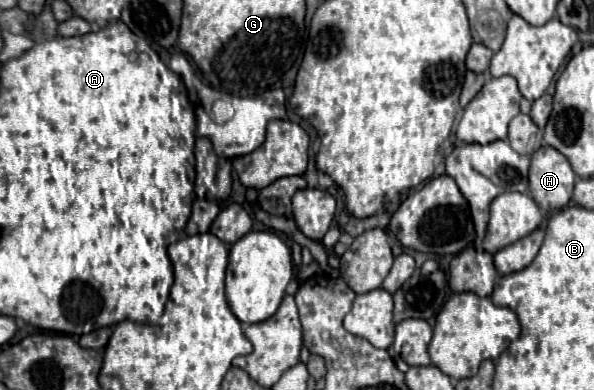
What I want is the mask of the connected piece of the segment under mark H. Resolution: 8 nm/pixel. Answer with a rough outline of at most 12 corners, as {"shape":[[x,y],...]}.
{"shape":[[551,146],[531,156],[529,194],[545,212],[569,204],[575,172]]}

